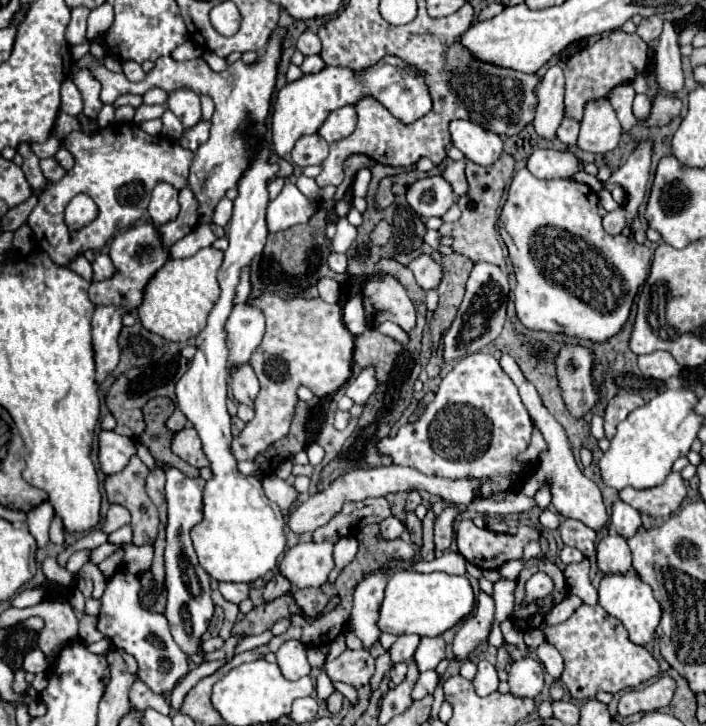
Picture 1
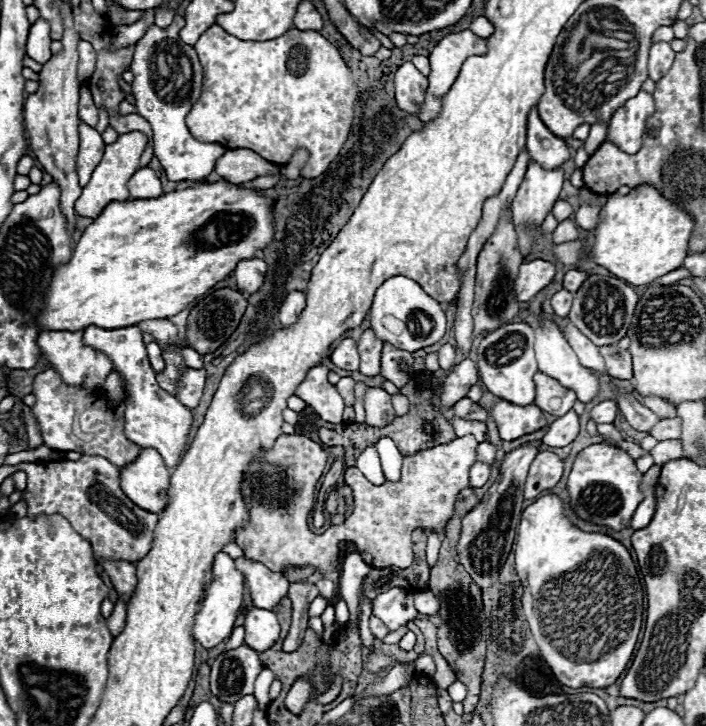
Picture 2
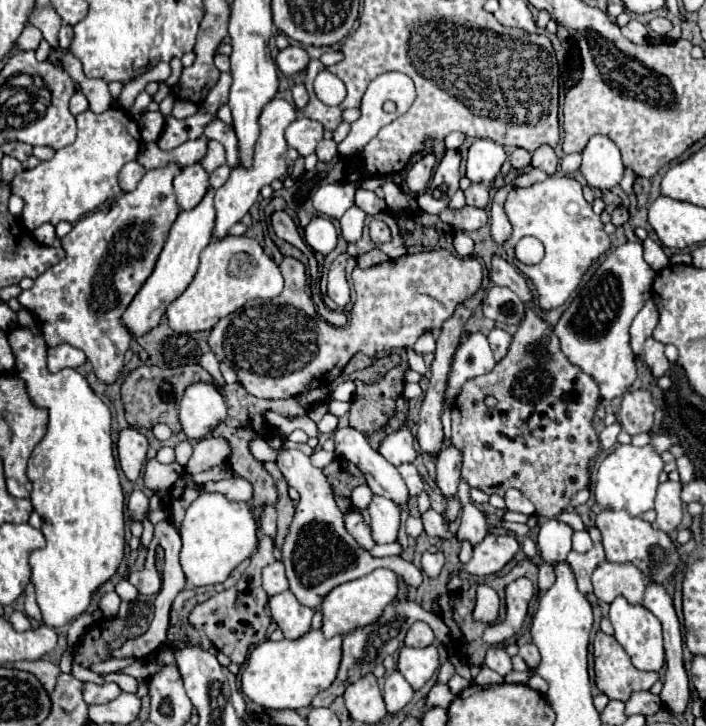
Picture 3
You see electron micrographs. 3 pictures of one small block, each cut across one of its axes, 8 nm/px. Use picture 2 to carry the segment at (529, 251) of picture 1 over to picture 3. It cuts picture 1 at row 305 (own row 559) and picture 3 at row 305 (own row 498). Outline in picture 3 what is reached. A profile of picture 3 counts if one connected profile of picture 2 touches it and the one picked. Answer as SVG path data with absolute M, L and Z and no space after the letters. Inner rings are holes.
M550 176L530 188L514 188L506 198L504 212L512 224L512 236L502 246L508 258L532 282L538 306L544 312L562 306L578 288L588 268L610 248L610 236L604 232L604 224L600 226L600 216L584 200L582 186L572 176ZM524 236L534 236L544 244L546 254L540 264L528 266L516 260L514 246Z

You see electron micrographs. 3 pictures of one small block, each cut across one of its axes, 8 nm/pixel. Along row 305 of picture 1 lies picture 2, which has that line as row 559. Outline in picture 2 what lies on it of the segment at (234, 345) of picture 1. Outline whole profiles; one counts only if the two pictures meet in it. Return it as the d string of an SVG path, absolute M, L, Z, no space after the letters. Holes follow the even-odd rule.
M240 558L236 560L238 570L242 570L244 578L248 580L252 600L256 608L266 608L266 610L276 610L282 598L288 594L288 580L282 574L270 572L264 564Z

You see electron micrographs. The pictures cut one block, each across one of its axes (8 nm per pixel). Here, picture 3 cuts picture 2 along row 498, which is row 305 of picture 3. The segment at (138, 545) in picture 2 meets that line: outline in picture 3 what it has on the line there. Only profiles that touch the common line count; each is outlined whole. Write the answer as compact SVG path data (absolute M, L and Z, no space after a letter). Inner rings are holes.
M168 164L166 168L148 170L144 178L138 182L134 192L118 196L114 200L114 206L110 204L106 210L96 210L80 218L74 224L72 232L62 238L62 248L66 250L66 258L48 268L42 276L34 280L34 286L30 290L22 290L18 296L18 302L30 312L34 312L36 318L40 318L42 334L48 346L58 346L66 342L84 350L84 354L94 366L96 376L106 384L118 378L124 366L124 352L128 350L132 340L132 332L122 324L122 314L130 306L142 284L152 274L154 264L164 248L170 226L174 224L180 212L172 188L172 178L180 170L182 168L178 168L178 164Z

